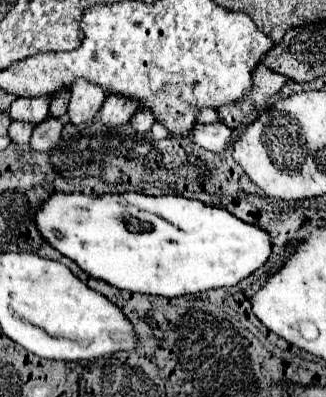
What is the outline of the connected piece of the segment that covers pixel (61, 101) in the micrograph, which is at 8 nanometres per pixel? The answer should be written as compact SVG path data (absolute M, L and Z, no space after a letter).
M61 90L61 92L55 94L53 100L51 100L51 116L55 116L55 118L65 116L67 104L69 104L69 90Z

